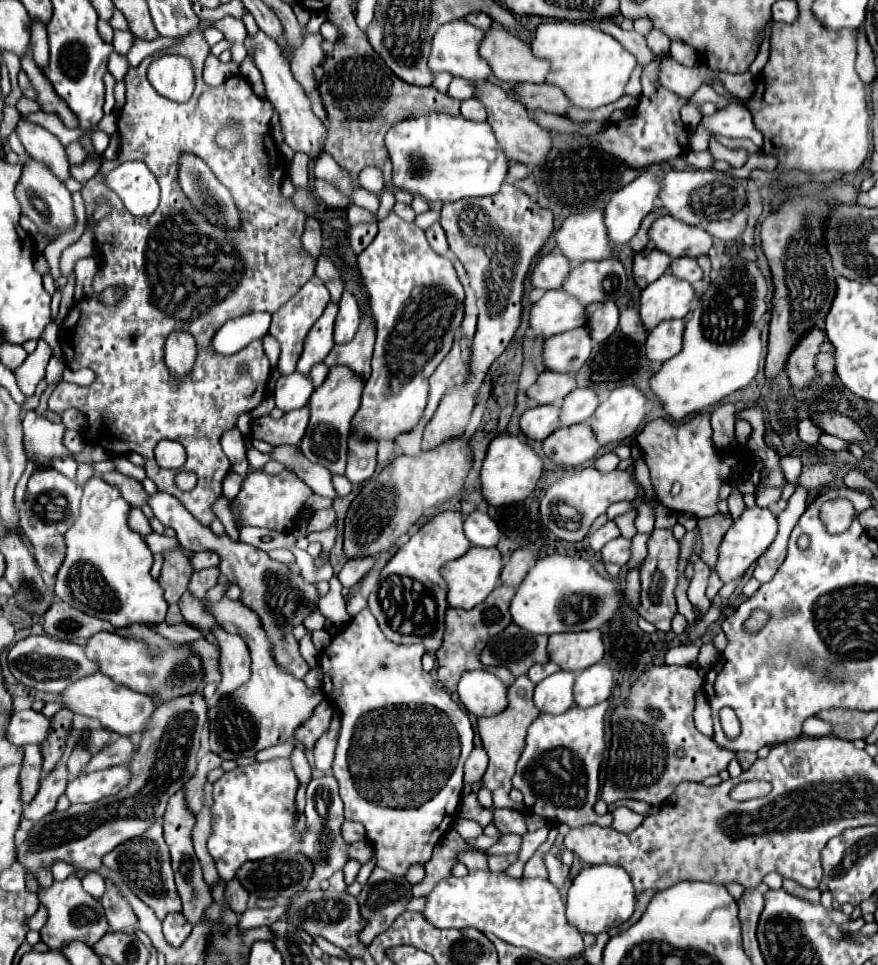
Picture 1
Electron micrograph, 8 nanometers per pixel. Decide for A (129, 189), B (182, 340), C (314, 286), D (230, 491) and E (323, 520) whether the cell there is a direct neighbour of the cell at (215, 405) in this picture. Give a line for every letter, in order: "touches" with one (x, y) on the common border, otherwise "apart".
A: touches (156, 180)
B: touches (196, 352)
C: touches (294, 295)
D: touches (222, 482)
E: apart

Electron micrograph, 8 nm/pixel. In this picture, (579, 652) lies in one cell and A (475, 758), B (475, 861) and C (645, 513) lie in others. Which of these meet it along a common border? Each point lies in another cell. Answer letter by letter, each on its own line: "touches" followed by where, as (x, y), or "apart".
A: apart
B: apart
C: apart

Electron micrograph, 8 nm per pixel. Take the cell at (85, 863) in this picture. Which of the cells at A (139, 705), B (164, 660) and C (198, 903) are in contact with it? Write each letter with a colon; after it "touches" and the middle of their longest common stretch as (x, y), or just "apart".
A: touches (148, 723)
B: touches (180, 695)
C: touches (168, 801)

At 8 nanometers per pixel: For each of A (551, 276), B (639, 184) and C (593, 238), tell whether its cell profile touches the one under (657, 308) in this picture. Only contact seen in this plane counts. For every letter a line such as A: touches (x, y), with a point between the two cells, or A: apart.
A: apart
B: apart
C: apart

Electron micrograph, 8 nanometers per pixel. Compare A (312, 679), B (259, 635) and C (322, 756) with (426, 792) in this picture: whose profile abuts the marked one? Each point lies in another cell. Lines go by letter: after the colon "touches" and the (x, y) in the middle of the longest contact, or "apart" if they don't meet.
A: touches (323, 675)
B: touches (324, 693)
C: touches (336, 744)

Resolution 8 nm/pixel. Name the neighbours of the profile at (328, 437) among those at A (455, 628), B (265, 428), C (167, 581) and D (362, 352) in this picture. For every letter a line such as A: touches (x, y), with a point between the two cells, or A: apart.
A: apart
B: touches (308, 424)
C: apart
D: touches (350, 370)

